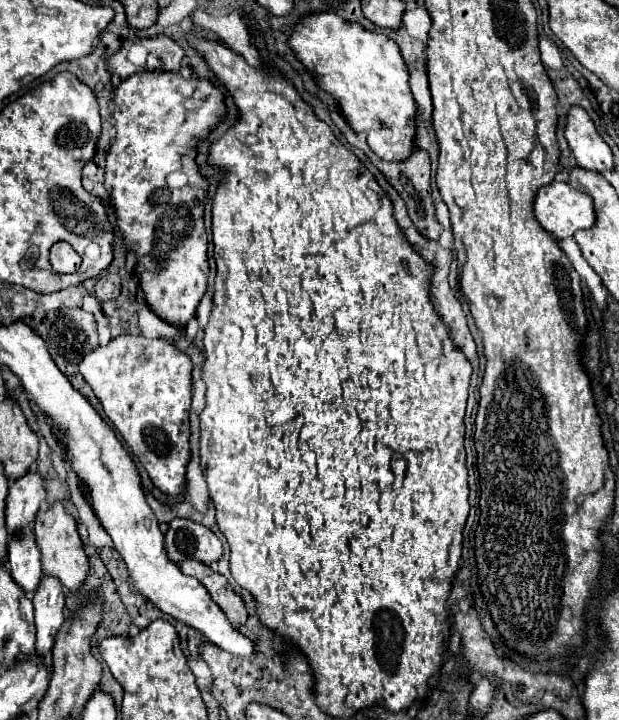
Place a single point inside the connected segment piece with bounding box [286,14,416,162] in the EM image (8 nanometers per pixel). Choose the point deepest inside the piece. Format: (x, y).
(364, 70)

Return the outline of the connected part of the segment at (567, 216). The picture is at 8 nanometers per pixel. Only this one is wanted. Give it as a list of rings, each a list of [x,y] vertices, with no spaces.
[[[552,182],[536,192],[534,216],[558,240],[572,236],[576,230],[590,228],[596,220],[592,198],[564,182]]]

